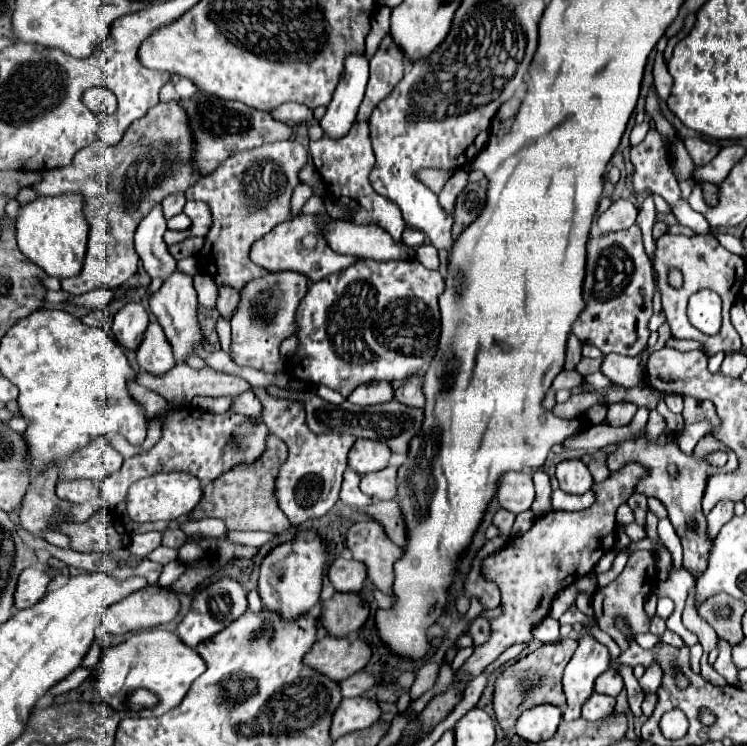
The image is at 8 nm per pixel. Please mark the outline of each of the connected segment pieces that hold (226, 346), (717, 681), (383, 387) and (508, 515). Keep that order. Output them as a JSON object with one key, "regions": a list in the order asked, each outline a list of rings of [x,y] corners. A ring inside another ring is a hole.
{"regions":[[[[219,317],[217,321],[217,333],[221,339],[221,349],[225,353],[231,353],[231,327],[229,327],[229,321],[225,321],[223,317]]],[[[705,653],[704,660],[701,660],[700,664],[701,664],[700,674],[705,680],[713,683],[713,685],[715,686],[727,685],[726,680],[715,671],[712,665],[708,663],[708,653]]],[[[373,381],[359,385],[347,399],[353,401],[355,405],[377,405],[377,403],[387,403],[393,397],[395,391],[389,381]]],[[[501,508],[494,515],[493,524],[499,529],[501,536],[509,535],[515,519],[515,514]]]]}

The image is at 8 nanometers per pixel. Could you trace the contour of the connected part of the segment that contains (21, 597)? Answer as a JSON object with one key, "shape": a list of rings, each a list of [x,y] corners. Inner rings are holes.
{"shape":[[[35,567],[25,569],[17,579],[17,589],[13,595],[15,609],[27,609],[35,605],[43,597],[49,581],[51,577],[49,573],[45,573],[45,569],[35,569]]]}

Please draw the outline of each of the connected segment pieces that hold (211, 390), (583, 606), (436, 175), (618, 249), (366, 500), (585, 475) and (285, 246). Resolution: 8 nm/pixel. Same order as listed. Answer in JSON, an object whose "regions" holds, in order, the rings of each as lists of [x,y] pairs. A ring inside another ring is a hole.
{"regions":[[[[175,365],[173,369],[169,369],[163,375],[149,375],[147,371],[139,371],[137,383],[159,393],[159,395],[163,395],[167,401],[191,401],[195,395],[211,395],[211,397],[231,395],[231,397],[237,397],[239,393],[243,393],[251,387],[245,379],[241,379],[237,375],[227,375],[227,373],[215,371],[211,367],[197,371],[197,369],[191,369],[189,365]]],[[[579,595],[579,597],[577,597],[577,609],[579,609],[583,615],[587,615],[593,623],[597,623],[597,617],[595,617],[595,613],[593,613],[593,607],[591,607],[587,595]]],[[[423,169],[421,171],[421,181],[425,185],[429,185],[429,189],[435,189],[435,193],[439,193],[445,185],[445,181],[451,177],[453,173],[441,173],[437,169]]],[[[637,225],[603,233],[587,243],[587,269],[583,281],[583,301],[585,309],[575,319],[571,331],[581,343],[595,345],[607,353],[619,355],[639,355],[647,347],[649,319],[653,315],[653,269],[645,255],[641,229]]],[[[347,467],[345,475],[343,475],[343,487],[341,487],[341,495],[339,499],[349,505],[349,507],[355,507],[355,509],[365,509],[367,505],[375,503],[373,497],[361,493],[359,489],[359,481],[361,481],[361,475],[357,471],[353,471],[351,467]]],[[[563,459],[557,463],[555,477],[559,481],[559,487],[567,493],[581,495],[591,489],[593,477],[587,469],[587,465],[581,459]]],[[[297,215],[295,219],[289,219],[281,225],[277,225],[277,229],[269,231],[261,241],[257,241],[251,249],[251,261],[269,269],[269,271],[295,271],[305,275],[311,283],[321,281],[323,277],[329,277],[331,273],[339,273],[343,269],[347,269],[349,265],[355,263],[355,257],[349,255],[339,255],[333,253],[329,249],[329,245],[325,243],[323,237],[317,239],[317,245],[313,249],[303,247],[303,237],[307,233],[321,233],[321,225],[329,221],[323,217],[309,217],[309,215]]]]}

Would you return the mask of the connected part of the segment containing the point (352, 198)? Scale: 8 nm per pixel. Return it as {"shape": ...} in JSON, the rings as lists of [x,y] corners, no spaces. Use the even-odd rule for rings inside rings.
{"shape":[[[367,123],[353,125],[351,133],[337,141],[327,139],[327,137],[323,137],[321,141],[311,141],[309,153],[311,153],[311,159],[313,159],[319,175],[323,177],[323,181],[337,181],[337,185],[341,185],[343,199],[353,213],[353,223],[357,223],[357,225],[375,223],[375,225],[383,227],[393,237],[393,241],[397,241],[397,243],[401,241],[401,233],[405,229],[401,209],[387,197],[381,197],[379,193],[375,193],[375,189],[369,183],[369,173],[375,165],[375,155],[371,149]]]}

